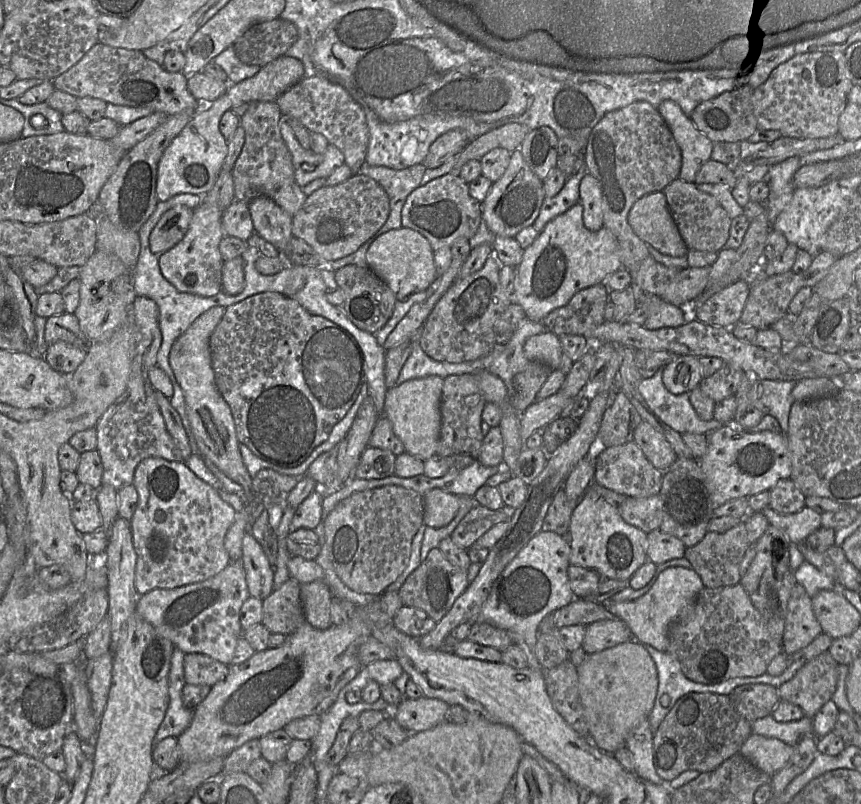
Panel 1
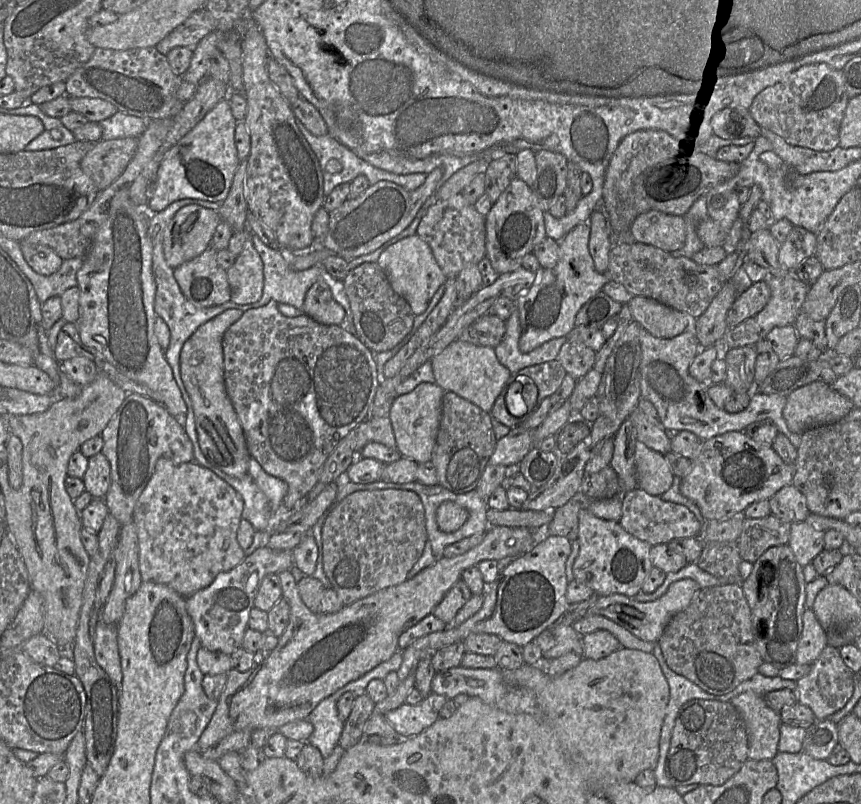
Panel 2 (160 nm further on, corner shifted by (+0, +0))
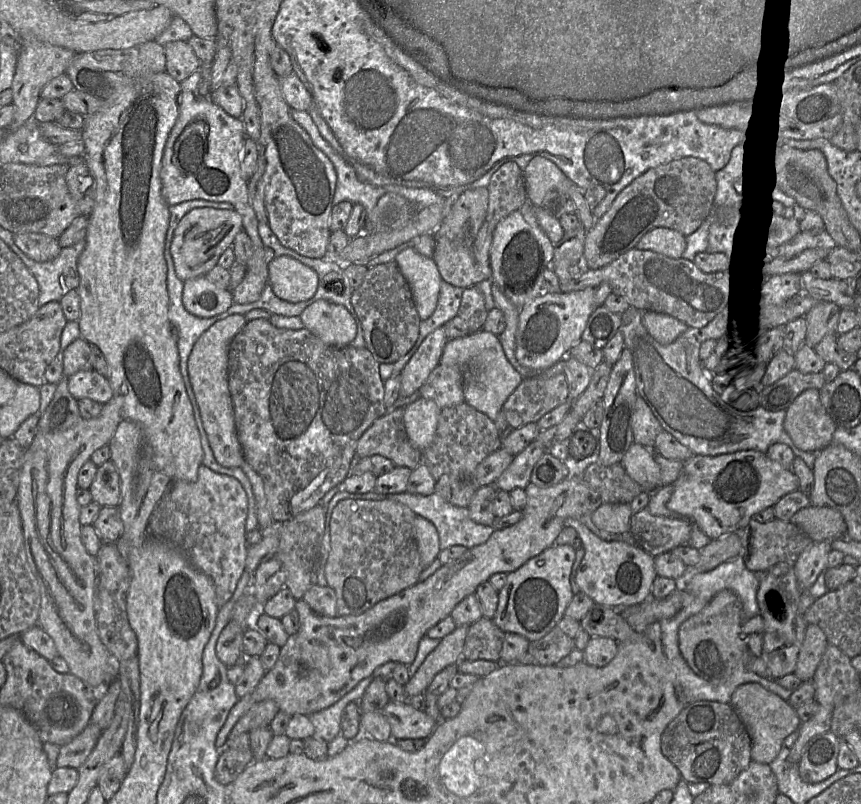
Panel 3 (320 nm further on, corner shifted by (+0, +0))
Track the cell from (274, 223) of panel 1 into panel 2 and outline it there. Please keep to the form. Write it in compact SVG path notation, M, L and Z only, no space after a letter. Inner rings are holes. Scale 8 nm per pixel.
M324 280L316 281L305 295L303 311L319 323L340 325L345 318L345 310L333 298Z

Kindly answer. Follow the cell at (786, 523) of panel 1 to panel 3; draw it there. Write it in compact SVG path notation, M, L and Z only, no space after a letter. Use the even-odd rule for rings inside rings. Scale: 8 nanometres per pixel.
M812 541L794 562L794 572L803 592L808 591L827 569L827 556L830 550L830 542Z

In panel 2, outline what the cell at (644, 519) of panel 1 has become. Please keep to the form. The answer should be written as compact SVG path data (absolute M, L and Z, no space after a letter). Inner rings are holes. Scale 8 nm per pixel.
M639 487L622 496L622 516L619 523L628 533L650 546L668 544L677 538L702 538L703 526L686 506L650 495Z

